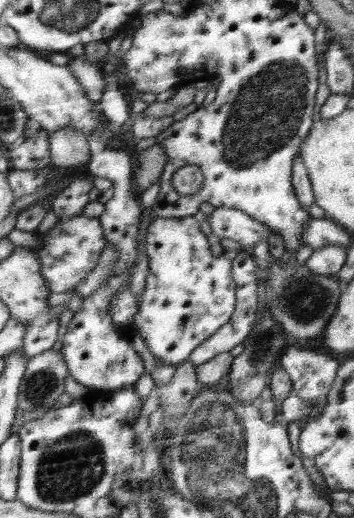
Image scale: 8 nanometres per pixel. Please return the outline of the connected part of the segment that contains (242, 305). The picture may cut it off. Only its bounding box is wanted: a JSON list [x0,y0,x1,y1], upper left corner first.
[190,249,260,367]

